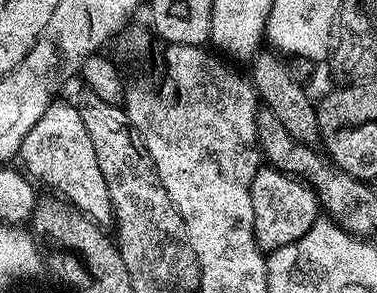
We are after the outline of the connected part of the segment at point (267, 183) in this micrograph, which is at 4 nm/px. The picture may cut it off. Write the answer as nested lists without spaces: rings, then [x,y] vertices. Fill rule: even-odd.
[[[262,167],[254,175],[254,183],[250,187],[250,203],[254,203],[254,235],[256,236],[256,242],[265,251],[286,247],[286,243],[294,243],[298,239],[302,239],[302,235],[306,235],[306,231],[310,231],[310,227],[314,227],[314,223],[322,213],[320,200],[316,198],[316,192],[312,190],[311,186],[271,167]]]

